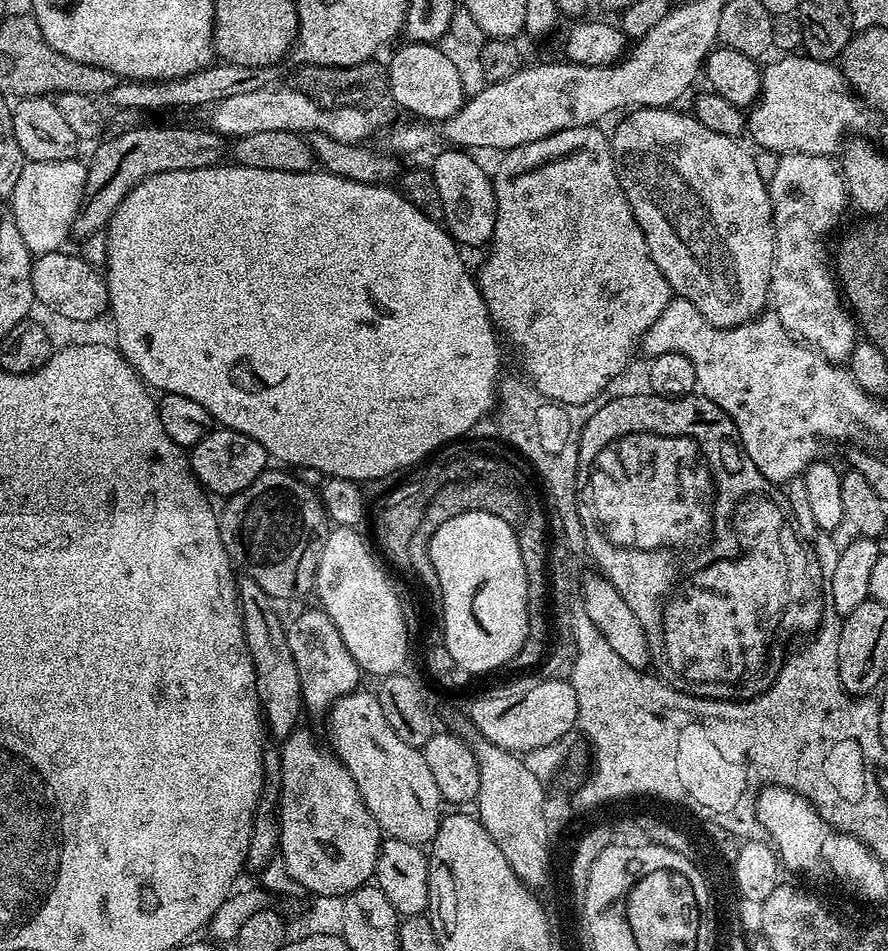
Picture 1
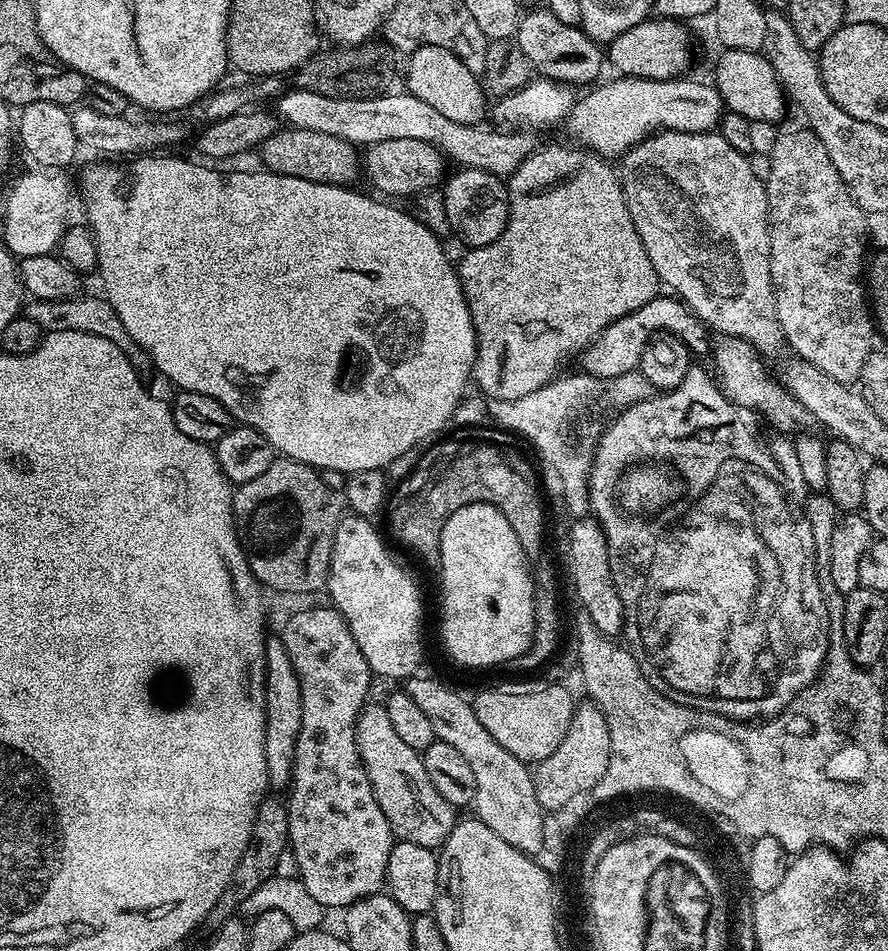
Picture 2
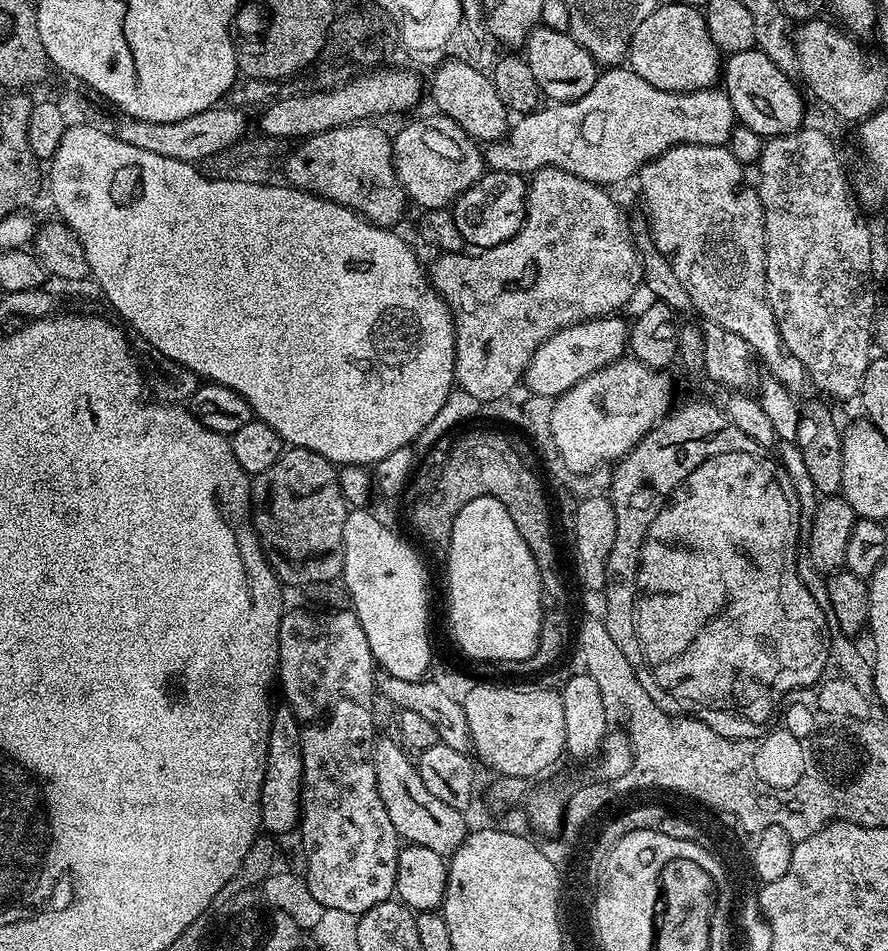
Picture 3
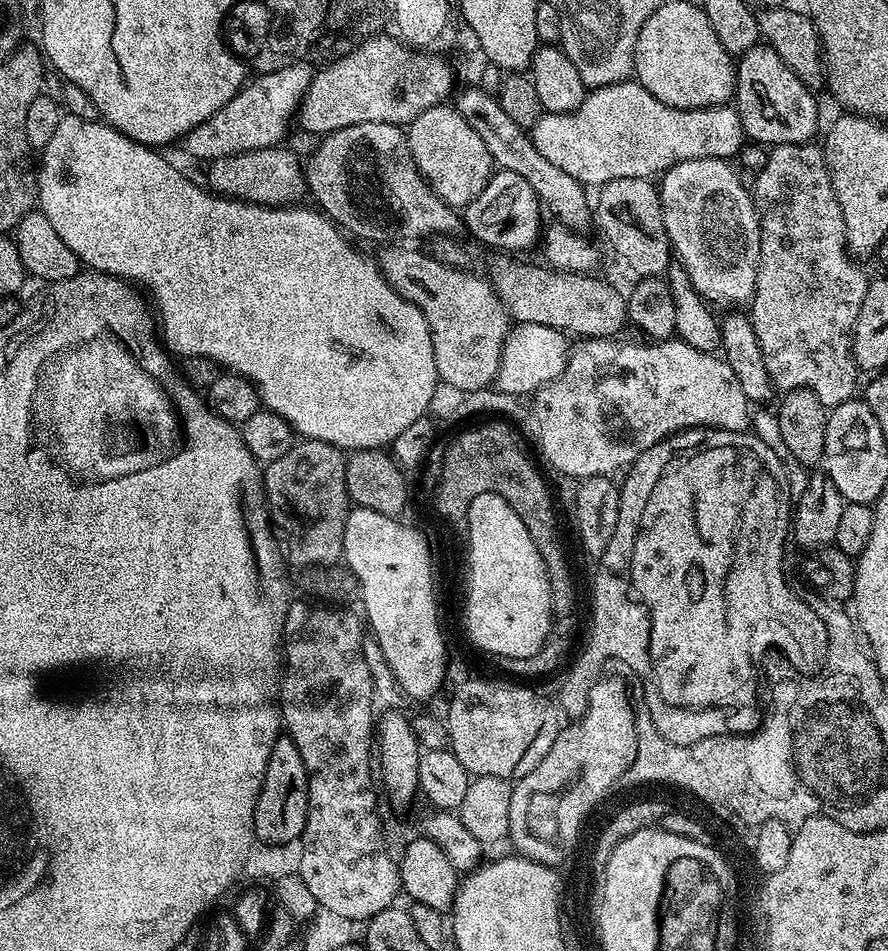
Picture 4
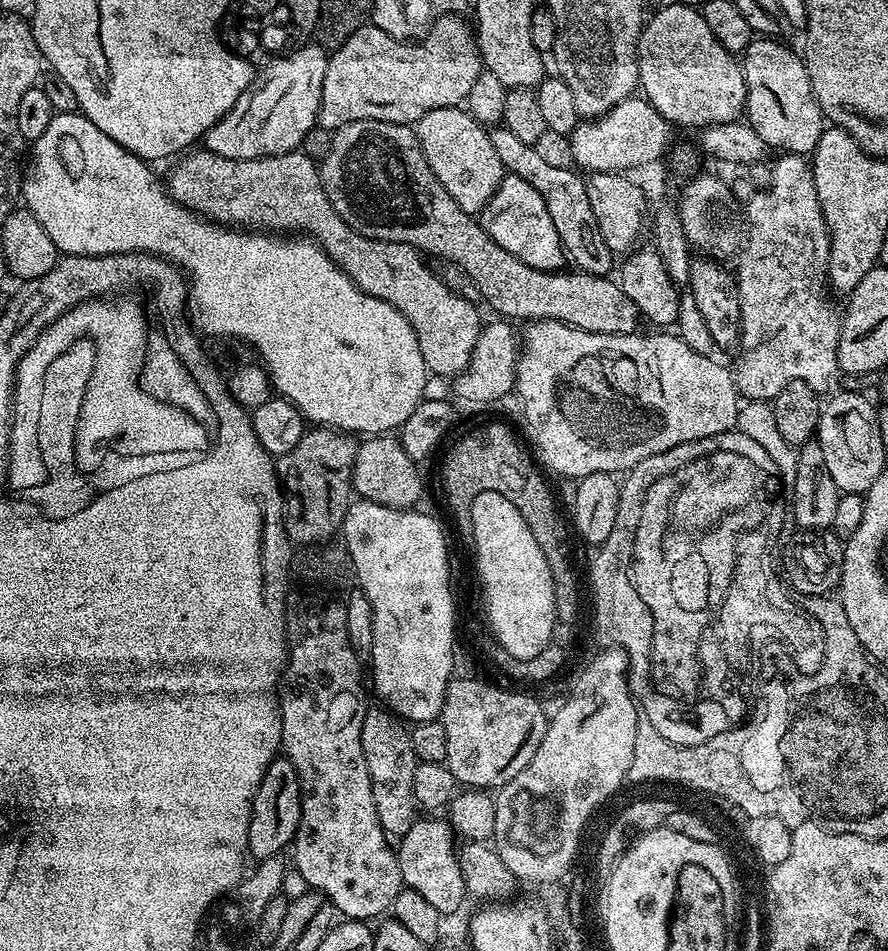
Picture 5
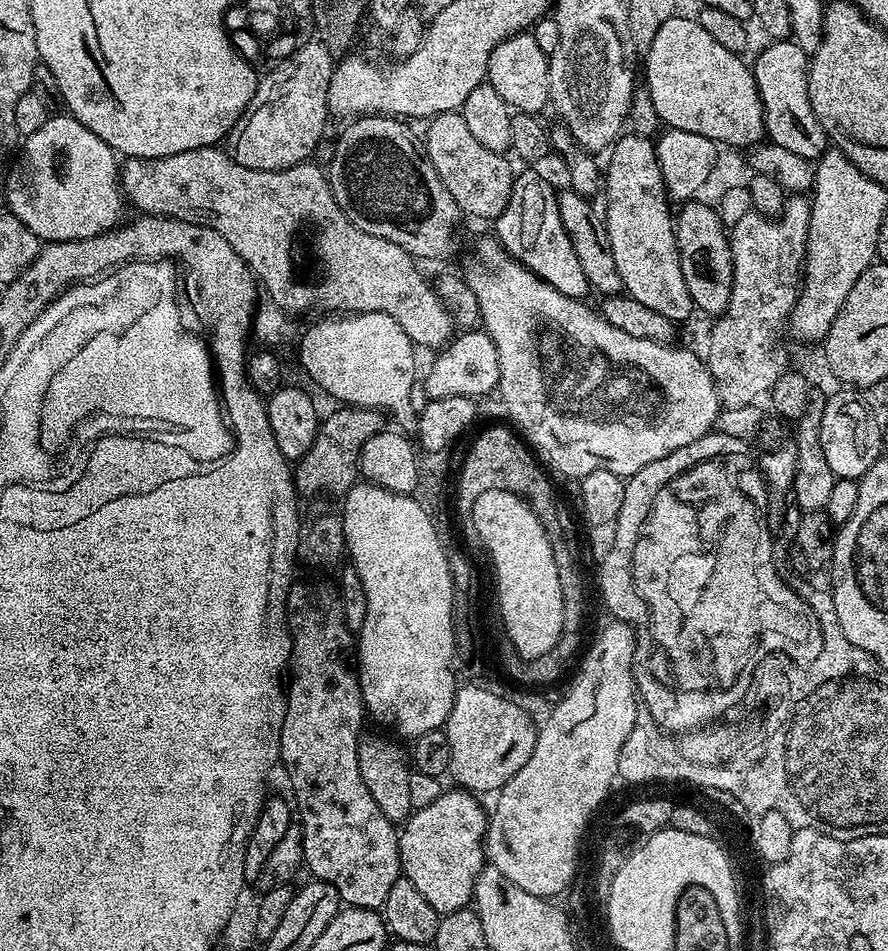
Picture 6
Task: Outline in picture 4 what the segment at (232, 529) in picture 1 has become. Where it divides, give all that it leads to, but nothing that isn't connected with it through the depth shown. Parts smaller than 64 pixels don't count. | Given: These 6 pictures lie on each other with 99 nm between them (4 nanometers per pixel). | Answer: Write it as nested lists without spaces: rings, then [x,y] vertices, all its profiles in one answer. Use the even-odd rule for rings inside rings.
[[[301,439],[292,445],[290,450],[286,450],[286,454],[282,454],[282,458],[278,458],[278,462],[270,462],[262,472],[264,481],[264,499],[268,505],[268,515],[274,525],[275,531],[278,533],[278,543],[280,551],[289,565],[296,564],[297,569],[314,568],[317,566],[327,566],[335,564],[343,557],[344,554],[344,527],[346,526],[346,518],[350,511],[350,501],[348,491],[346,490],[346,470],[344,462],[346,456],[341,449],[335,448],[333,444],[326,442],[318,442],[317,440]]]

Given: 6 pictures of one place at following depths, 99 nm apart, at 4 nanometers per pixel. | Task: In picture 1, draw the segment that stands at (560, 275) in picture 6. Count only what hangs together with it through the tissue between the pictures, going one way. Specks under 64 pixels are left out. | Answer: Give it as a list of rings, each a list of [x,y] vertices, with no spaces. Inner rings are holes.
[[[446,148],[430,164],[432,177],[442,199],[442,222],[453,240],[465,249],[485,247],[491,241],[496,221],[496,196],[493,194],[491,177],[471,156],[463,149]]]

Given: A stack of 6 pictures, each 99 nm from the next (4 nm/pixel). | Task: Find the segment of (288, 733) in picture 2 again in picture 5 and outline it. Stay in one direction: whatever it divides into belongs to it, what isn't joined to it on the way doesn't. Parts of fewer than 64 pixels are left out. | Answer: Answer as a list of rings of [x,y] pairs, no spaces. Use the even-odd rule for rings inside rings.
[[[276,758],[269,763],[266,774],[254,794],[252,817],[248,831],[248,851],[253,861],[259,862],[283,853],[296,839],[300,825],[300,779],[296,768],[287,758]]]

